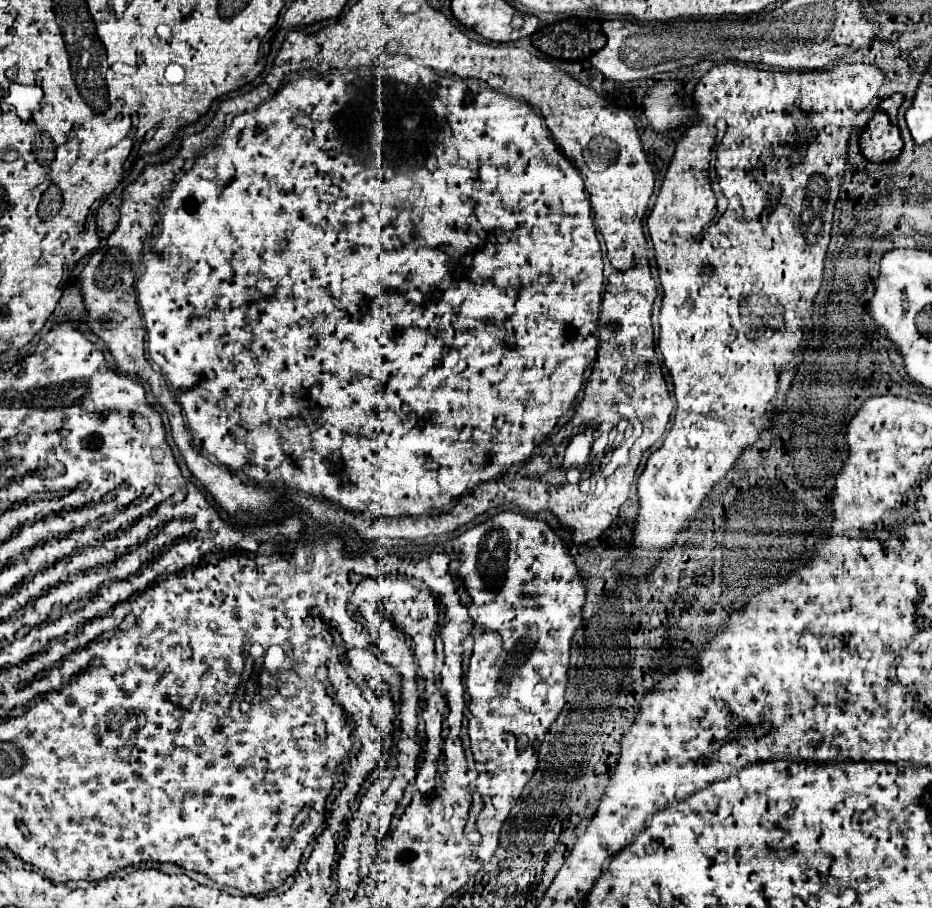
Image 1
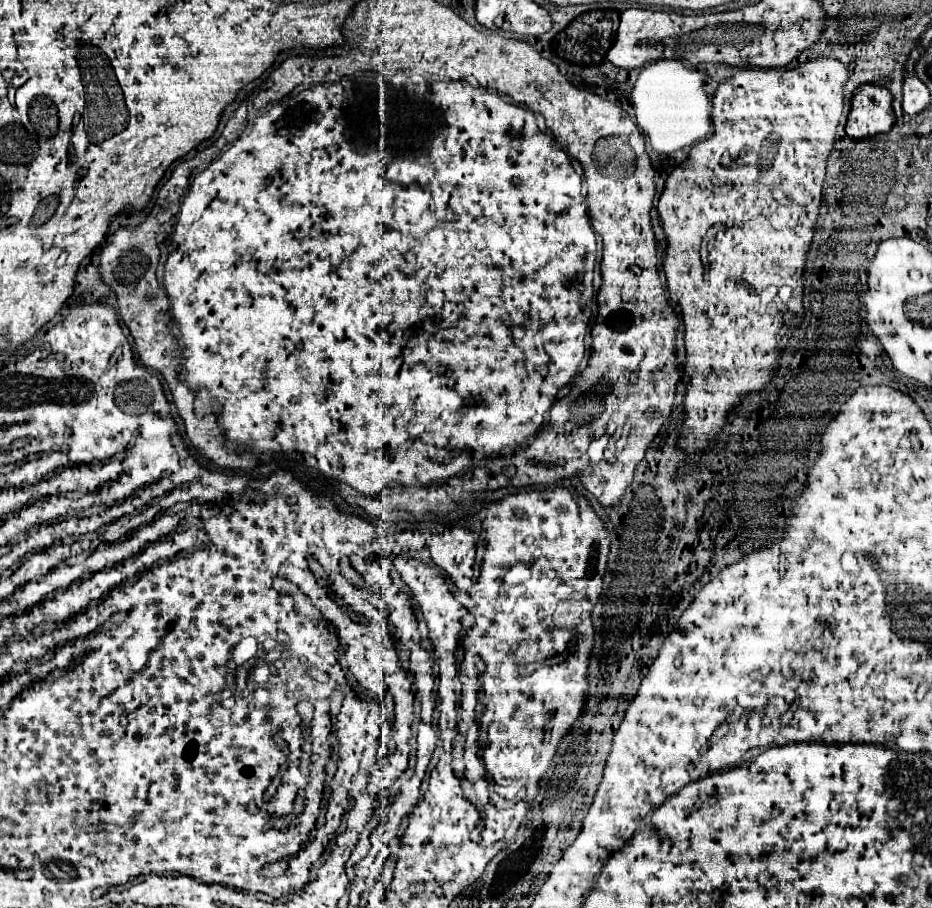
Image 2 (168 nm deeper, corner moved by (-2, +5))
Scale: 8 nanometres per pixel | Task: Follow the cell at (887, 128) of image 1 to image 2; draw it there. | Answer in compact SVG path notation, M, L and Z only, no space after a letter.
M861 86L855 90L845 132L853 140L887 134L895 124L893 96L883 86Z

